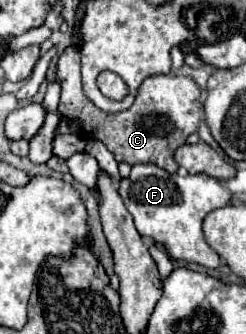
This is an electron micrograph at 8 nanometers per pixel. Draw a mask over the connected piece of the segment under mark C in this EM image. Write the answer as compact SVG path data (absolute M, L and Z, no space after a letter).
M67 48L57 62L57 80L61 82L61 100L59 114L65 118L75 118L81 124L83 136L101 140L117 158L117 162L135 164L155 164L169 174L175 174L179 164L175 162L175 150L187 144L187 136L197 132L199 122L203 120L203 102L201 88L189 76L177 74L159 74L143 80L135 104L117 114L99 110L83 92L81 86L81 52L77 48Z

